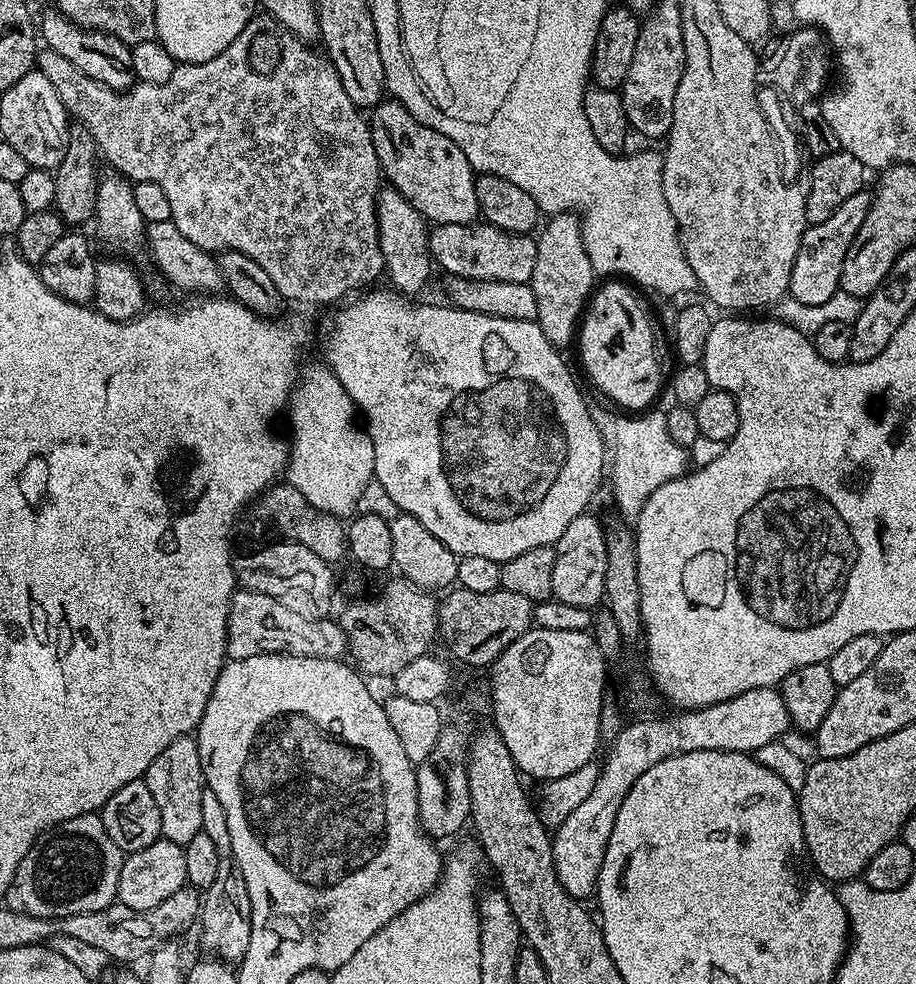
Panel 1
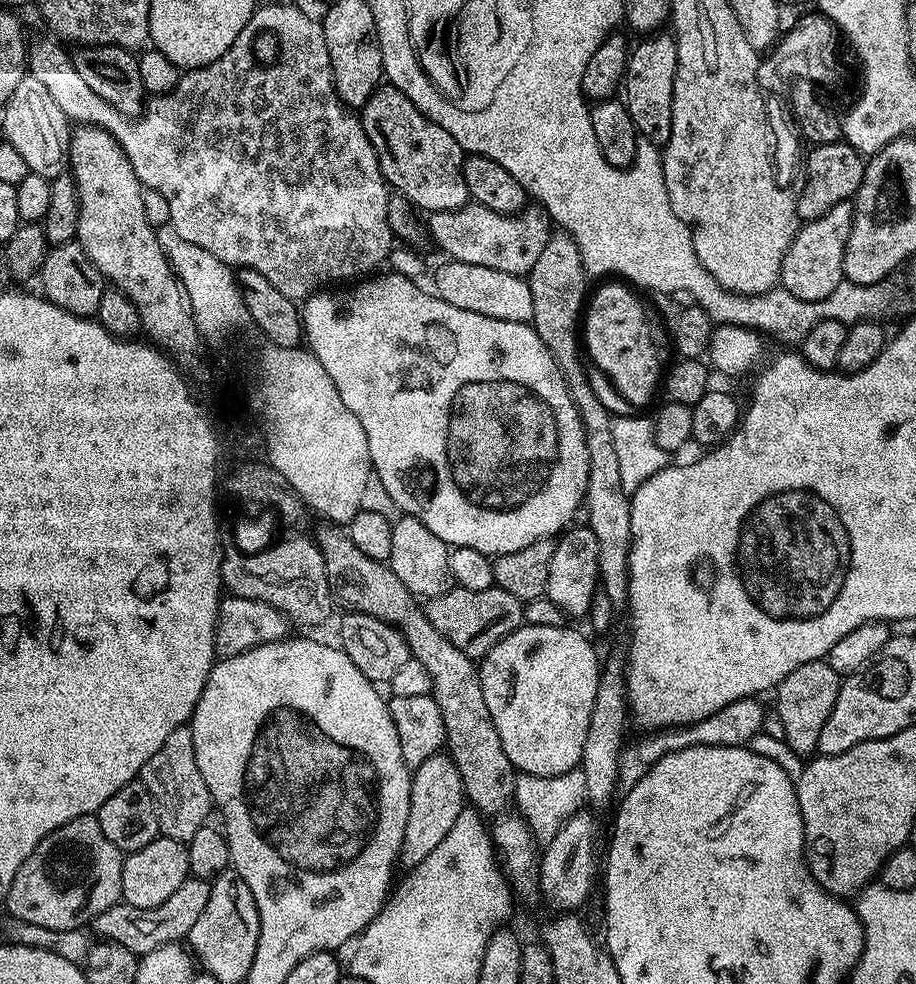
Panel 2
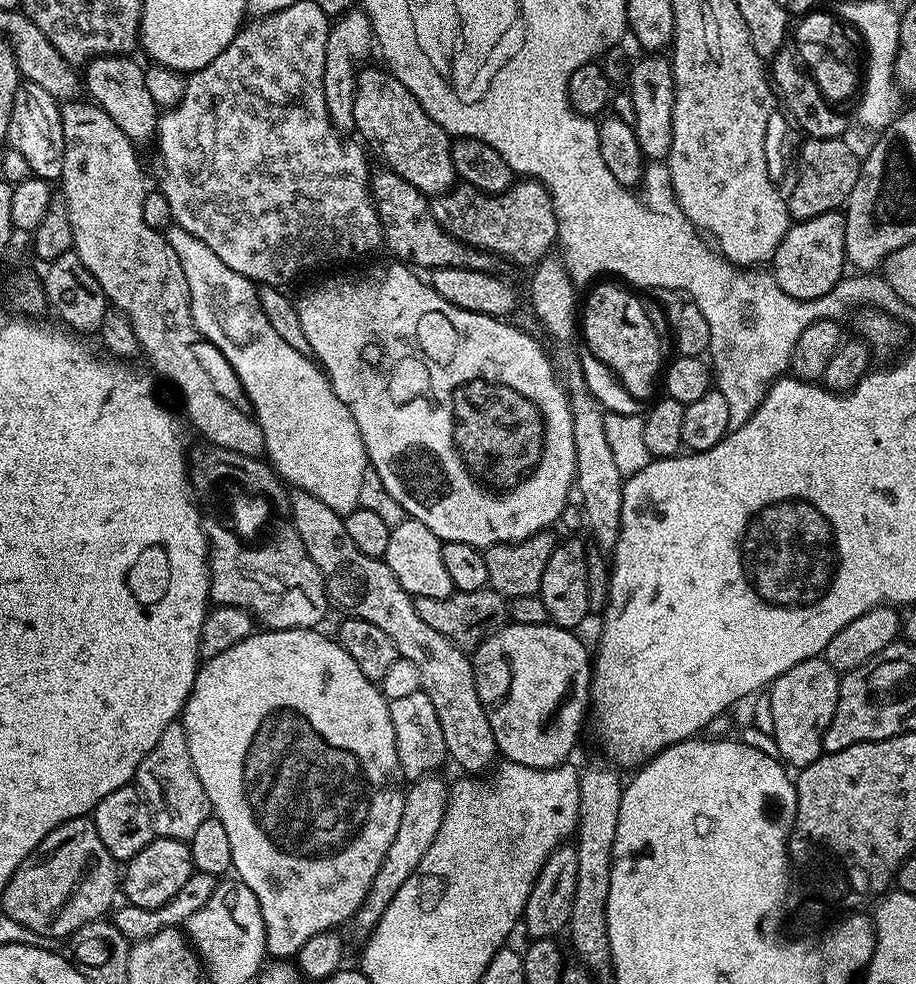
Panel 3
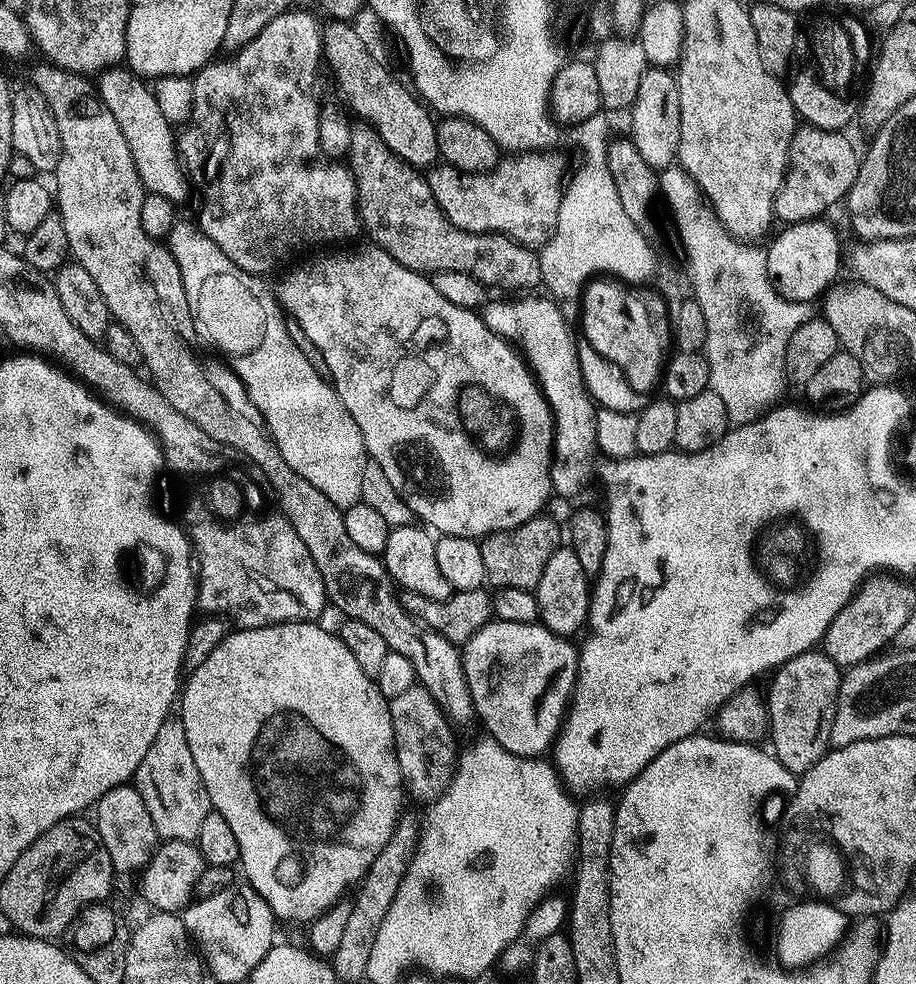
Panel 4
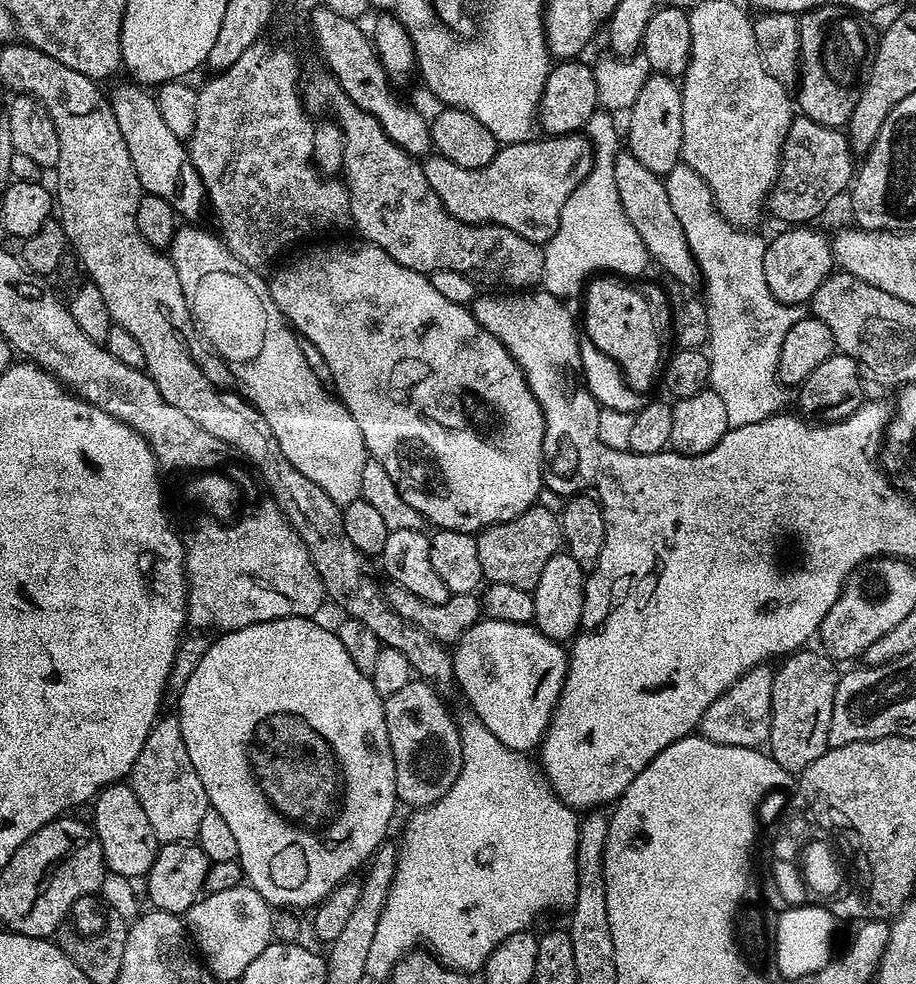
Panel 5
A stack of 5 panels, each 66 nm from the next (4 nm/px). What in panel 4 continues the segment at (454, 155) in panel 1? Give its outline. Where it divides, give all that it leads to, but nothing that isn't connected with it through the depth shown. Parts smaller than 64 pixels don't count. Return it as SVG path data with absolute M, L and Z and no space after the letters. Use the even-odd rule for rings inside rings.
M332 20L322 28L323 59L327 67L328 64L332 67L343 103L350 109L353 117L361 116L364 119L361 121L380 136L397 159L403 160L415 170L431 169L440 160L436 137L437 121L433 113L407 83L404 85L382 61L376 60L375 54L368 49L367 42L352 26L343 20Z

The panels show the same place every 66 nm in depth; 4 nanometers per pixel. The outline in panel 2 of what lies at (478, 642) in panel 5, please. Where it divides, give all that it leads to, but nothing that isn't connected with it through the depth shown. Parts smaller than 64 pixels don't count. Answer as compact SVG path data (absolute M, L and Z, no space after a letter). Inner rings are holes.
M524 624L506 634L478 667L486 710L494 718L502 750L517 773L561 776L579 765L602 667L595 646L582 633L571 626Z

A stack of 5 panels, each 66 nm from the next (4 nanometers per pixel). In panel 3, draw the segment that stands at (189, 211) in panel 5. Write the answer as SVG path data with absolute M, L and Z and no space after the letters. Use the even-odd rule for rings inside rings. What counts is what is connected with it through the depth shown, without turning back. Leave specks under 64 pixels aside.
M131 55L126 56L95 56L82 68L82 84L90 97L91 103L97 104L110 118L114 118L114 126L126 134L132 143L143 146L156 135L158 109L154 98L146 90L144 68L132 61Z

